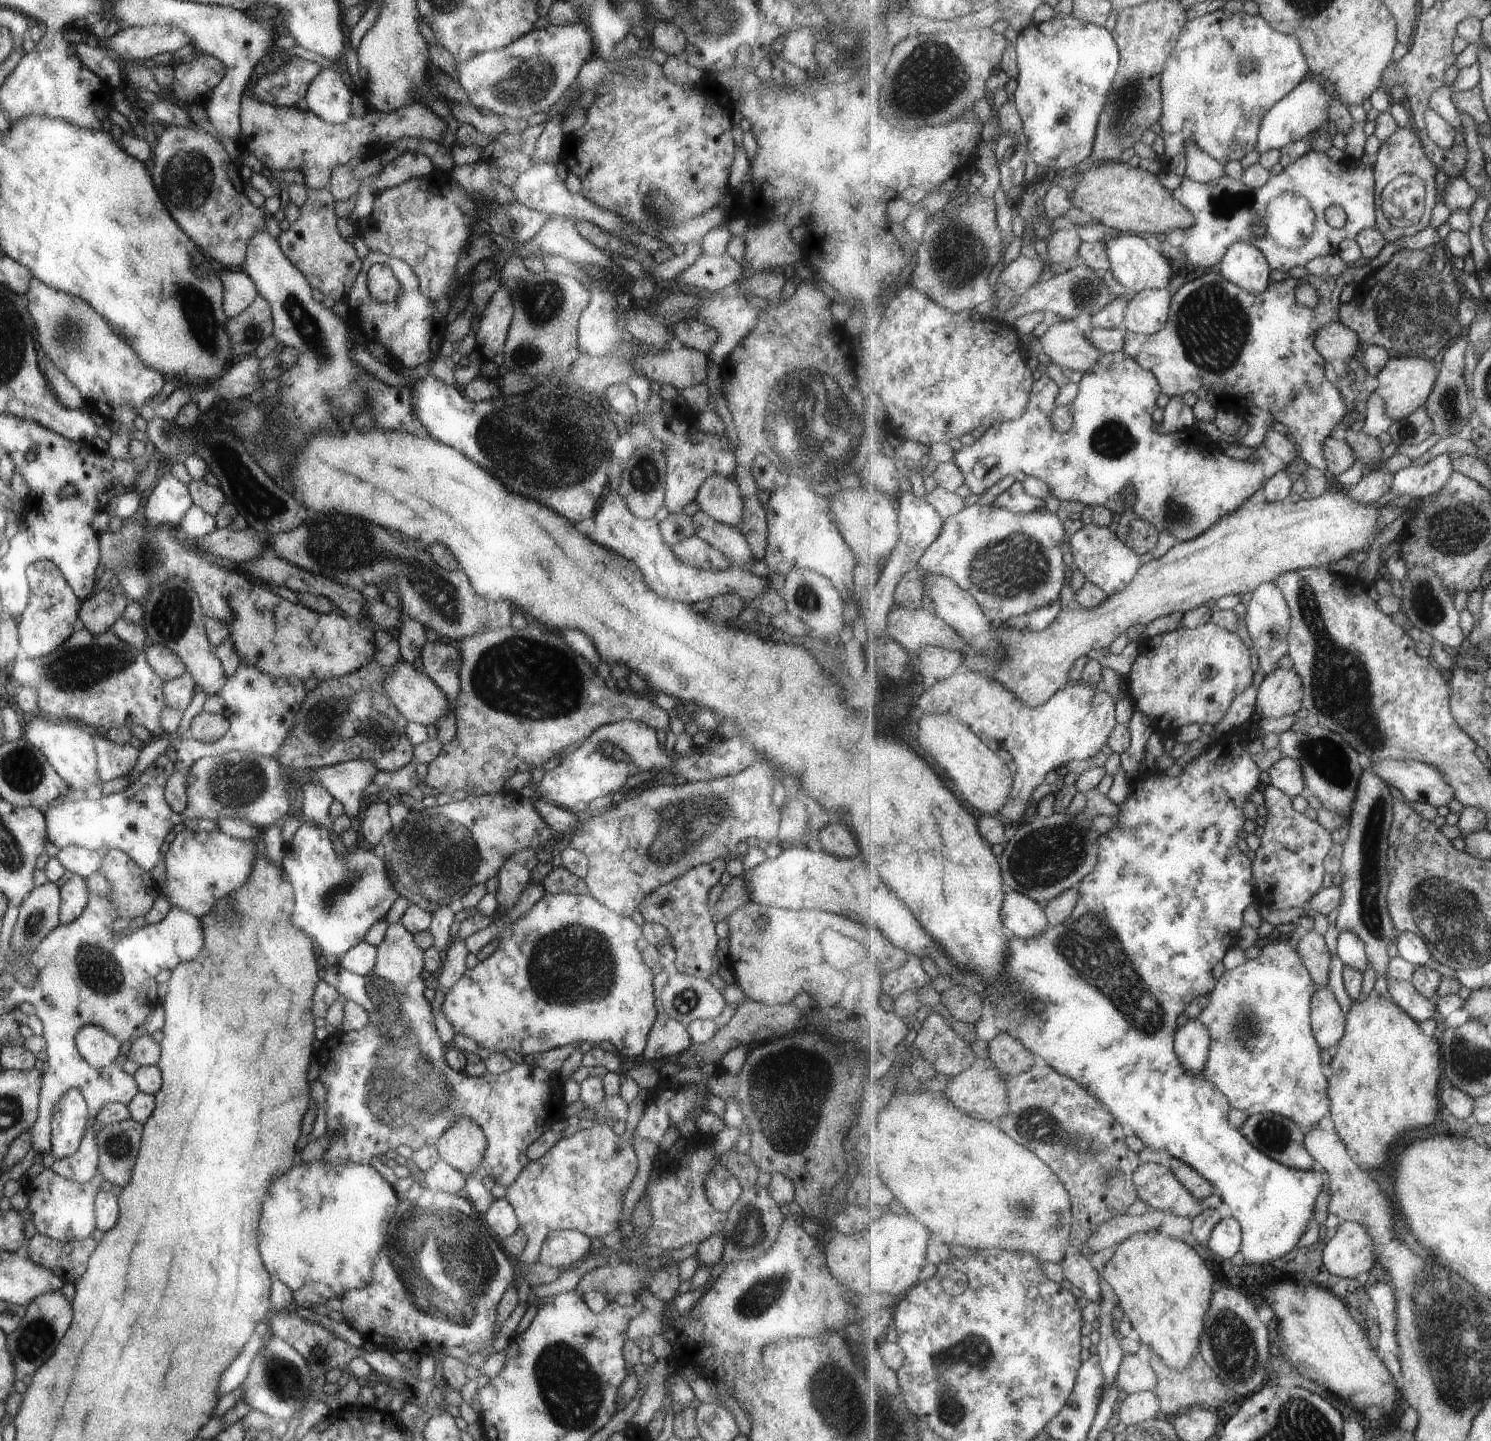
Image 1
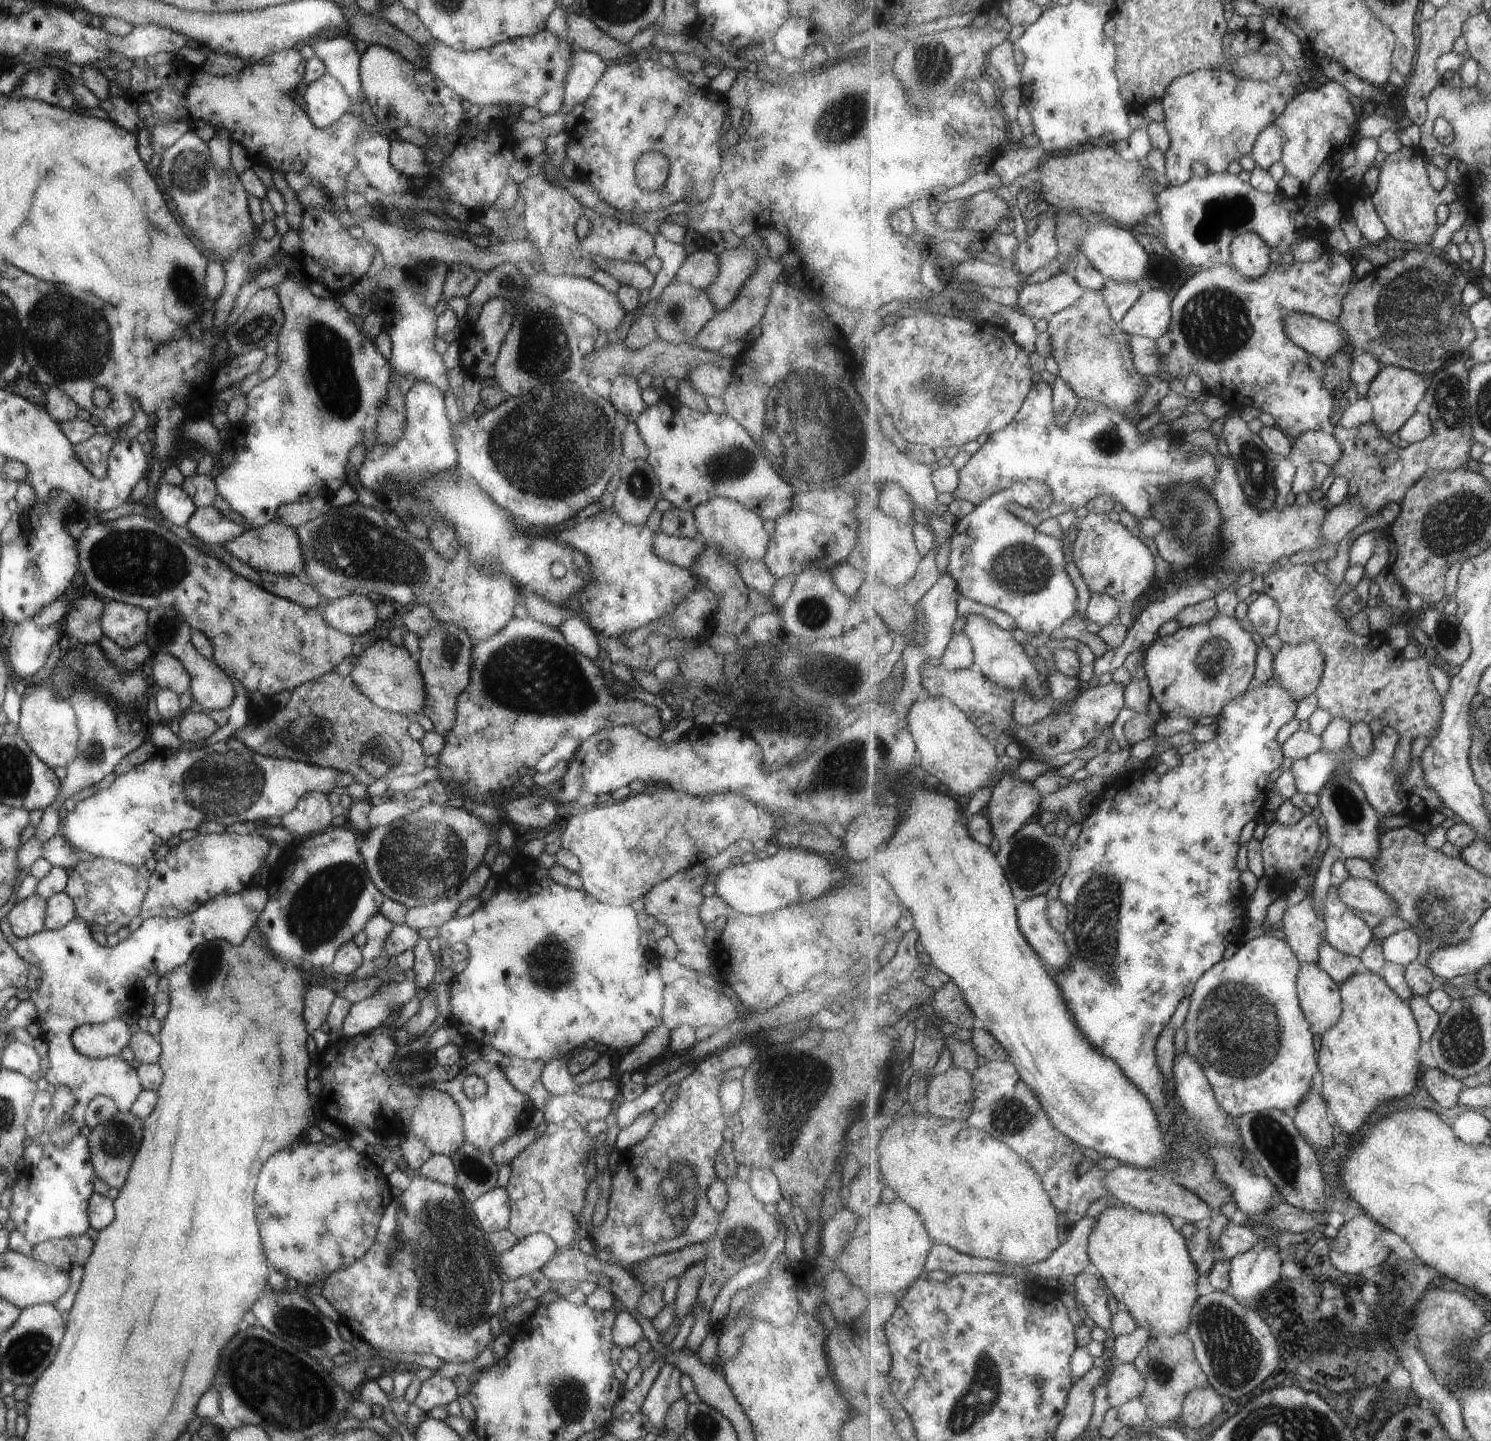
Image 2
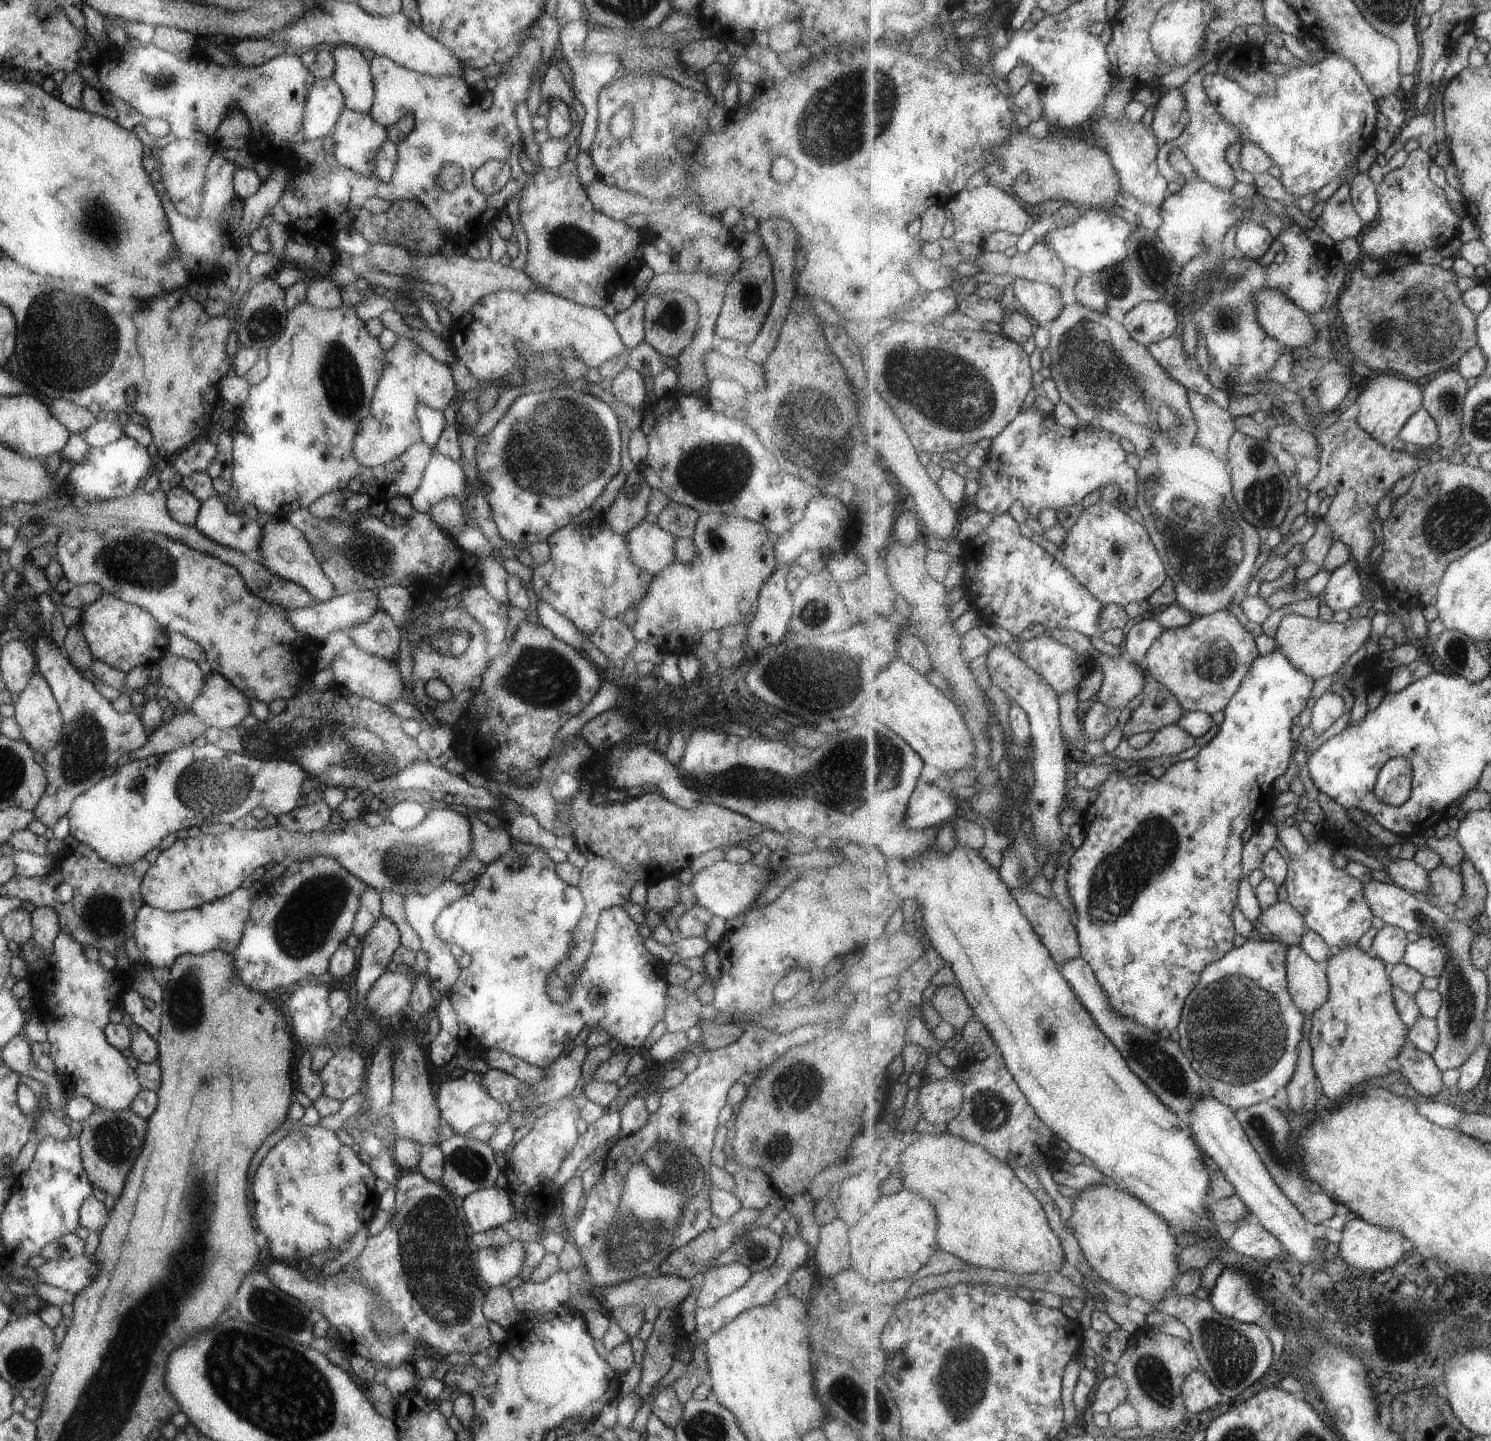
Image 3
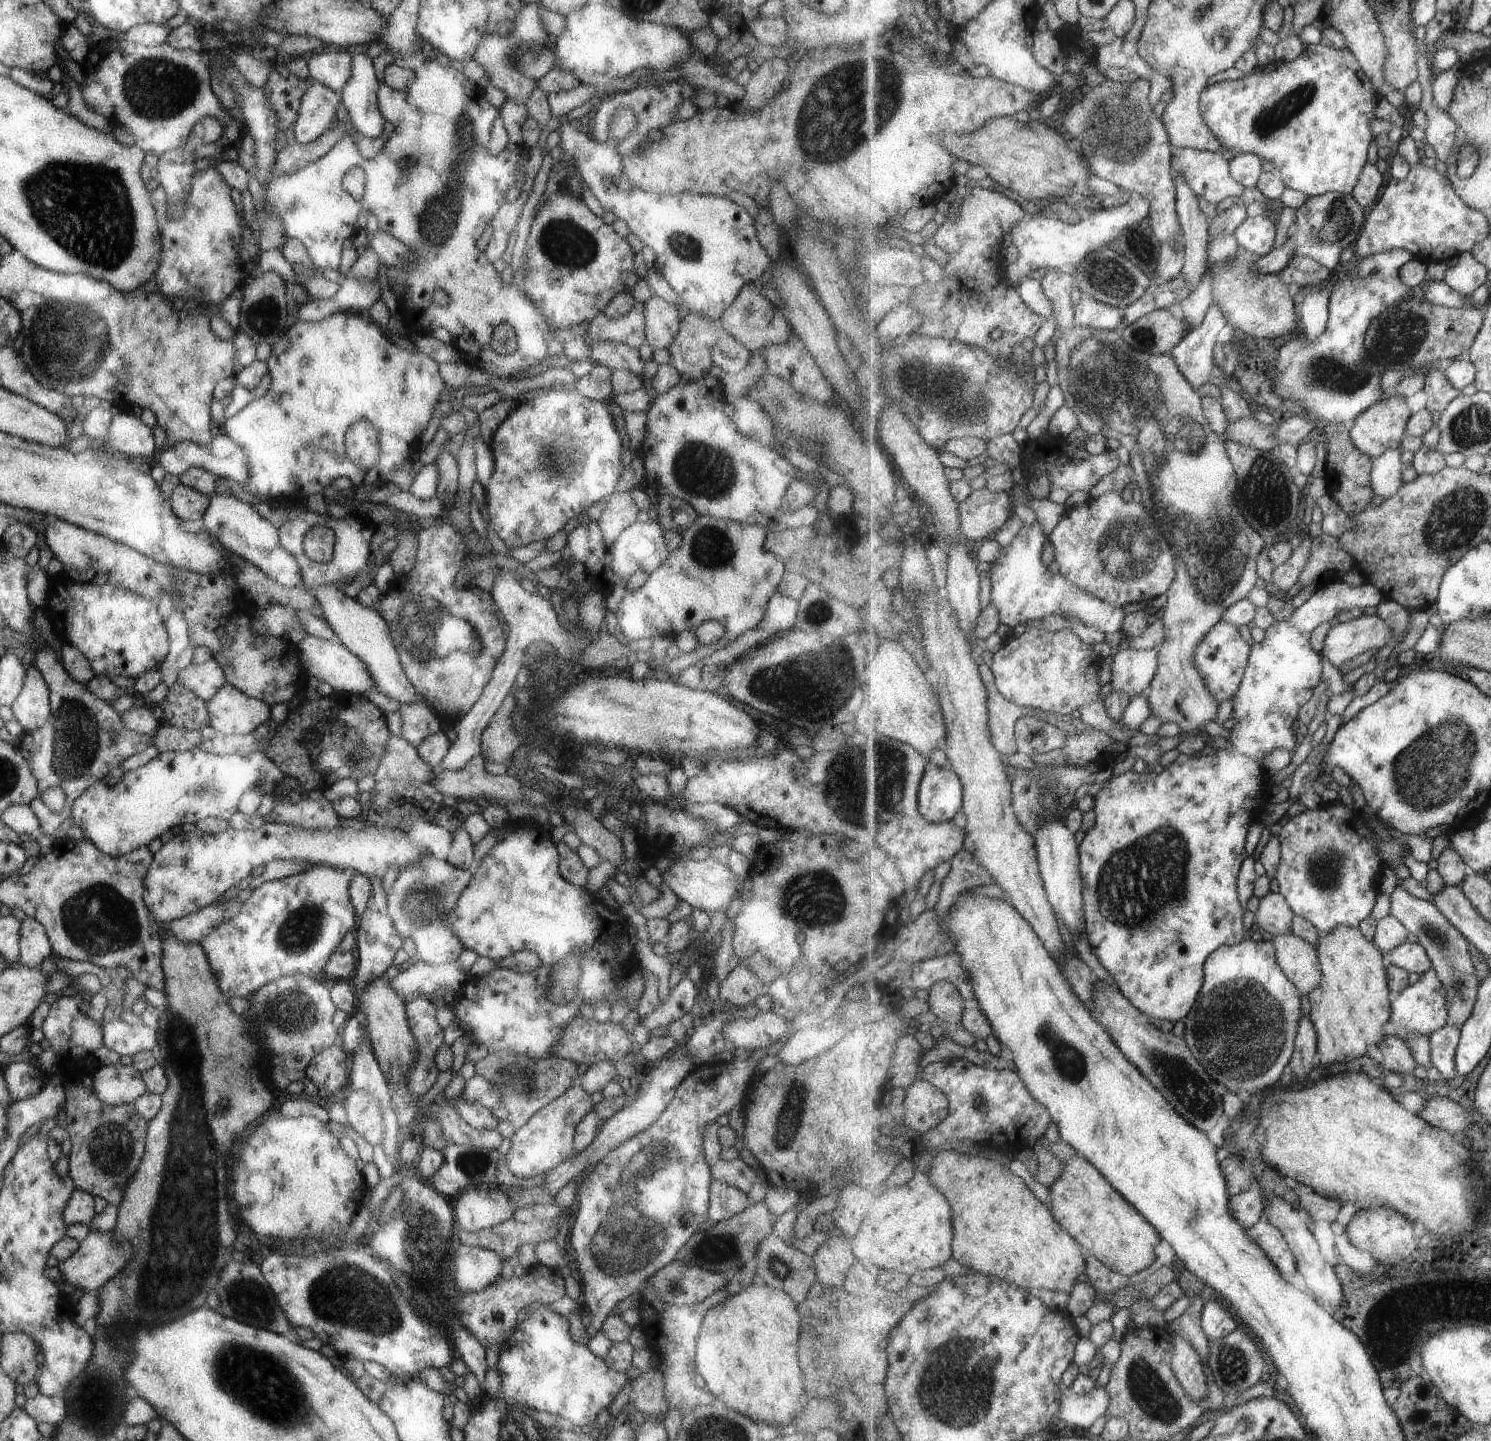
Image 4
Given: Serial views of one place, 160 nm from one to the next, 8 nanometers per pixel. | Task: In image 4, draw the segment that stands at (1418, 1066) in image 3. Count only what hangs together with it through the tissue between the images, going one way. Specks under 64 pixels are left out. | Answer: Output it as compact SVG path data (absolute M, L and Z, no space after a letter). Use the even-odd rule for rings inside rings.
M1397 1033L1387 1036L1378 1047L1384 1056L1383 1062L1378 1066L1381 1072L1392 1071L1403 1076L1413 1074L1420 1065L1411 1047Z

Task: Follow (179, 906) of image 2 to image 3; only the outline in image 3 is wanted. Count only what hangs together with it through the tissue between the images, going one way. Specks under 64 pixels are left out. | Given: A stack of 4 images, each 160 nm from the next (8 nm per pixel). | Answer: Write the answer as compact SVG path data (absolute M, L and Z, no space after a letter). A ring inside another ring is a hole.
M436 808L427 811L425 818L411 830L399 830L399 828L391 826L391 823L368 827L360 818L349 819L339 827L327 826L323 830L308 833L291 832L279 824L272 828L259 830L239 830L229 827L229 830L217 834L217 836L199 834L195 838L175 840L167 850L159 852L155 862L148 864L143 875L140 896L143 896L143 904L150 907L162 911L182 911L229 894L259 866L279 864L283 858L287 858L291 862L299 862L304 858L317 855L334 858L348 873L355 875L363 886L377 889L378 892L393 891L401 896L407 893L424 895L450 879L451 873L458 864L470 854L471 843L472 836L467 816L450 808Z

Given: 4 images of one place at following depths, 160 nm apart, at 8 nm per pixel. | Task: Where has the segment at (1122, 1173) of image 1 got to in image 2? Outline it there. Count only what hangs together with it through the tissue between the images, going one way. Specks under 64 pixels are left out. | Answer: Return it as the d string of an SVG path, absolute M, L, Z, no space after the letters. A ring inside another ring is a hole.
M1010 1060L987 1061L983 1066L976 1067L971 1071L974 1078L974 1110L971 1117L967 1118L967 1124L979 1128L983 1132L989 1132L999 1142L1007 1144L1017 1154L1020 1154L1026 1161L1029 1161L1041 1175L1046 1189L1052 1196L1052 1201L1067 1218L1071 1226L1075 1226L1080 1220L1087 1217L1087 1211L1093 1202L1100 1198L1109 1197L1110 1194L1104 1179L1108 1177L1110 1170L1101 1168L1095 1160L1085 1156L1081 1146L1075 1143L1074 1139L1055 1128L1051 1118L1047 1116L1045 1108L1039 1096L1019 1076L1019 1070Z

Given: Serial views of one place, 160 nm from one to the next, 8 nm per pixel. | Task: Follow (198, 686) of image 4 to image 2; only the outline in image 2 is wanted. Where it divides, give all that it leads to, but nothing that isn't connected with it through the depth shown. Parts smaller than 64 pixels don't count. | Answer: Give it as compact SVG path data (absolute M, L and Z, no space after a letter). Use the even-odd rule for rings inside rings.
M157 652L153 654L150 663L151 679L158 688L166 688L176 695L187 691L189 675L174 656Z

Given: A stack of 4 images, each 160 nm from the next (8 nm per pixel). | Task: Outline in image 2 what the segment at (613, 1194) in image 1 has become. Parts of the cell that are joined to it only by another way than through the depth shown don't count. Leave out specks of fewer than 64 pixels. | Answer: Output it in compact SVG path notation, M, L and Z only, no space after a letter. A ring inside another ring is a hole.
M561 1126L558 1127L553 1134L547 1134L542 1131L537 1136L535 1142L530 1143L523 1148L511 1161L511 1174L504 1188L510 1207L510 1214L506 1230L516 1240L526 1238L534 1233L545 1234L547 1238L551 1238L557 1247L573 1245L580 1234L575 1230L579 1230L579 1215L585 1206L585 1190L587 1188L587 1180L583 1173L584 1166L590 1158L590 1150L598 1144L596 1138L590 1137L586 1128L576 1127L573 1130L566 1130Z

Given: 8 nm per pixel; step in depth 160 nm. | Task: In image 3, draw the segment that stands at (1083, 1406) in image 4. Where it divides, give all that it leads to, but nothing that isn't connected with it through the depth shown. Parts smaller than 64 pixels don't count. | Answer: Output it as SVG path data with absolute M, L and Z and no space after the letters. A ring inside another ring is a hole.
M1119 1376L1105 1377L1095 1394L1093 1405L1090 1406L1092 1414L1109 1415L1118 1406L1128 1400L1128 1384Z

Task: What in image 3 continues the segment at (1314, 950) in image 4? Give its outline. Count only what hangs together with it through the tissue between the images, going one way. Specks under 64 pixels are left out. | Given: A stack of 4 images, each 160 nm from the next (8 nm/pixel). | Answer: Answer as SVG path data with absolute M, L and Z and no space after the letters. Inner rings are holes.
M1288 946L1287 970L1290 991L1304 1015L1312 1016L1329 1002L1330 979L1327 964L1317 962L1303 947Z

